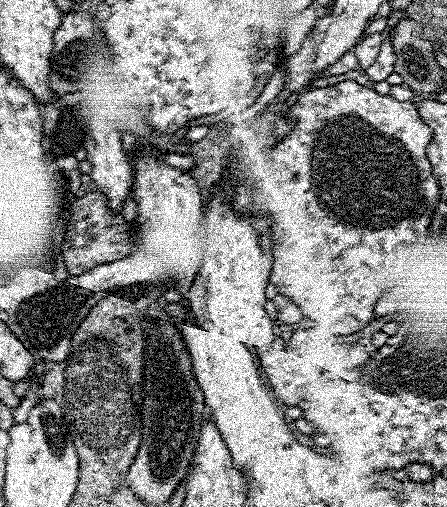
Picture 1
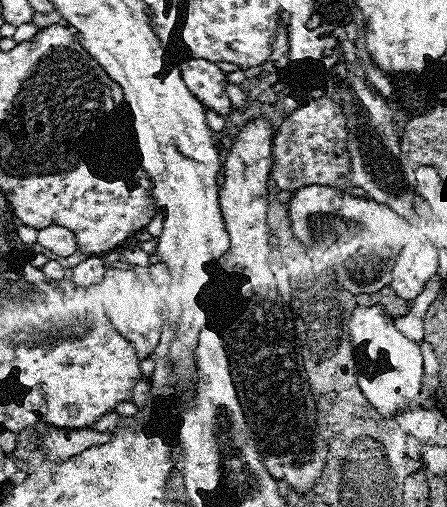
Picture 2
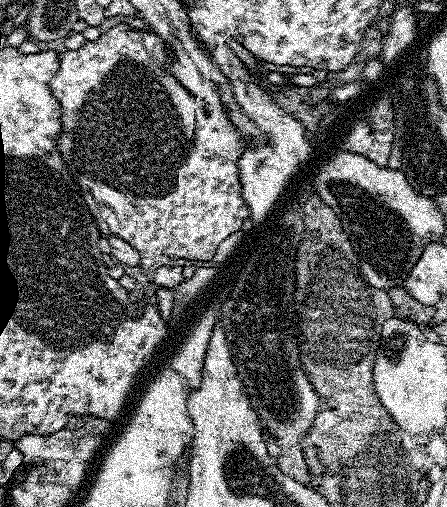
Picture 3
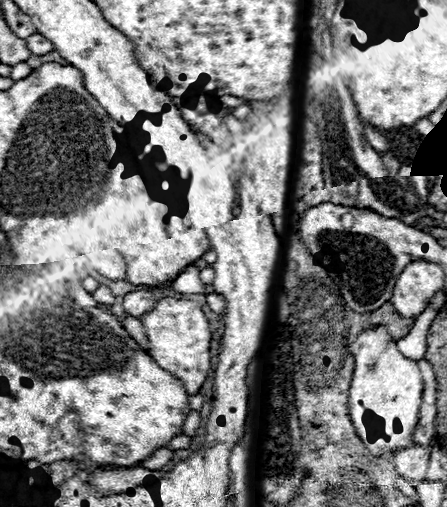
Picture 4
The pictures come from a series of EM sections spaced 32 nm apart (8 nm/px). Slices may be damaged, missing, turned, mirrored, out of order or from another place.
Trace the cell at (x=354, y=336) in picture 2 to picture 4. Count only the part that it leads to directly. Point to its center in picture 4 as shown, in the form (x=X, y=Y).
(x=385, y=395)

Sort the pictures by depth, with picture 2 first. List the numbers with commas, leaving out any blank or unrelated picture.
2, 4, 3, 1

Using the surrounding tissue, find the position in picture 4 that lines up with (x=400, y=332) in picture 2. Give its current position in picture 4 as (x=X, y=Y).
(x=401, y=353)

